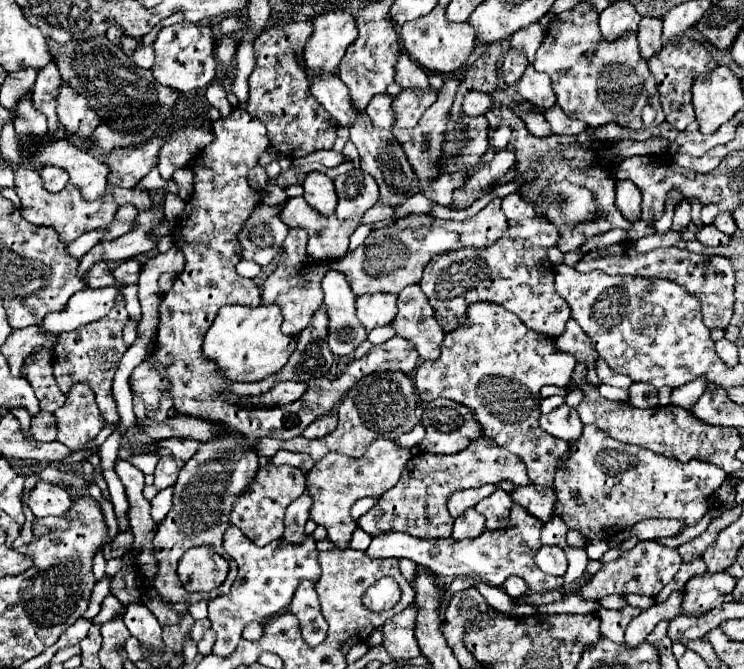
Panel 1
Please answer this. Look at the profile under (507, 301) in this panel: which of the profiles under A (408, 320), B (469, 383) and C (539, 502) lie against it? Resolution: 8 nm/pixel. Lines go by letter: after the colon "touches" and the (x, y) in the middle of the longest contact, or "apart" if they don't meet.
A: touches (431, 308)
B: touches (503, 308)
C: apart

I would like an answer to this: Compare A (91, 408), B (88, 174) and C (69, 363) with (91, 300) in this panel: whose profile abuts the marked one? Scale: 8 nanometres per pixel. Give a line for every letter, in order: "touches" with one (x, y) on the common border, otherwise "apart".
A: apart
B: apart
C: touches (94, 320)

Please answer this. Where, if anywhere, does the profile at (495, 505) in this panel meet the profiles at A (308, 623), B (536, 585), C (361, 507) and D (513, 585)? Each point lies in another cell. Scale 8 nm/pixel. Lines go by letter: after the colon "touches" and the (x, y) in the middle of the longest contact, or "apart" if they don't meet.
A: apart
B: touches (506, 522)
C: apart
D: apart

